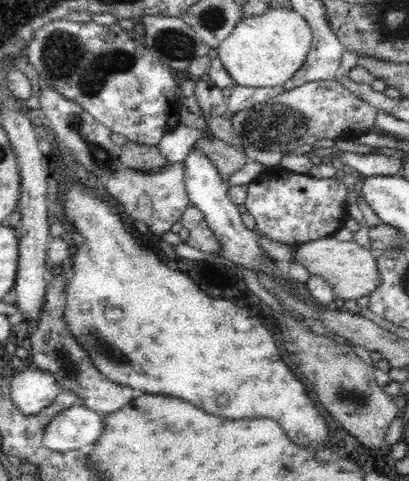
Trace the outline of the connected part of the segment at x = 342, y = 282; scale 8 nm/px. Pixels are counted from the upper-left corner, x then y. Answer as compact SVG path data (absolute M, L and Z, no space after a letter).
M334 236L298 244L293 260L302 264L310 276L318 276L328 281L336 297L343 302L353 302L364 295L370 295L382 283L379 275L379 260L373 249L361 247L354 240L338 241Z

